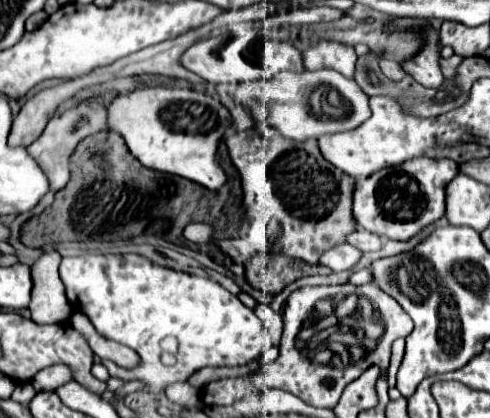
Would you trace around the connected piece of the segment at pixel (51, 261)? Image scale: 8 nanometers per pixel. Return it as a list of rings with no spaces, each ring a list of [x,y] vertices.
[[[47,252],[31,266],[33,292],[29,310],[35,324],[61,324],[71,316],[73,308],[59,278],[59,262],[59,252]]]

